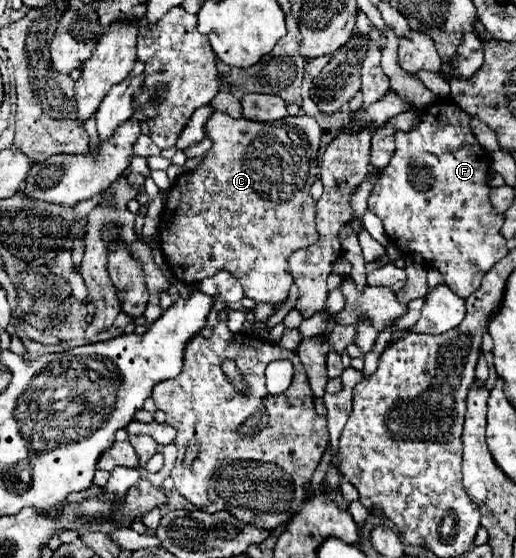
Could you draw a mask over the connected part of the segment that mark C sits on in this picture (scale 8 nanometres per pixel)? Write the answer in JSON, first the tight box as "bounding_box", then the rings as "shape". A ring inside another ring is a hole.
{"bounding_box":[159,111,321,307],"shape":[[[215,111],[205,123],[205,135],[213,141],[203,163],[195,171],[185,171],[173,183],[159,223],[159,247],[173,271],[185,283],[195,285],[217,271],[229,271],[243,285],[245,297],[255,303],[277,307],[289,295],[293,277],[287,259],[293,251],[319,241],[315,229],[315,201],[309,187],[319,177],[319,137],[321,129],[313,117],[285,117],[275,123],[255,123],[249,119],[231,119]]]}

